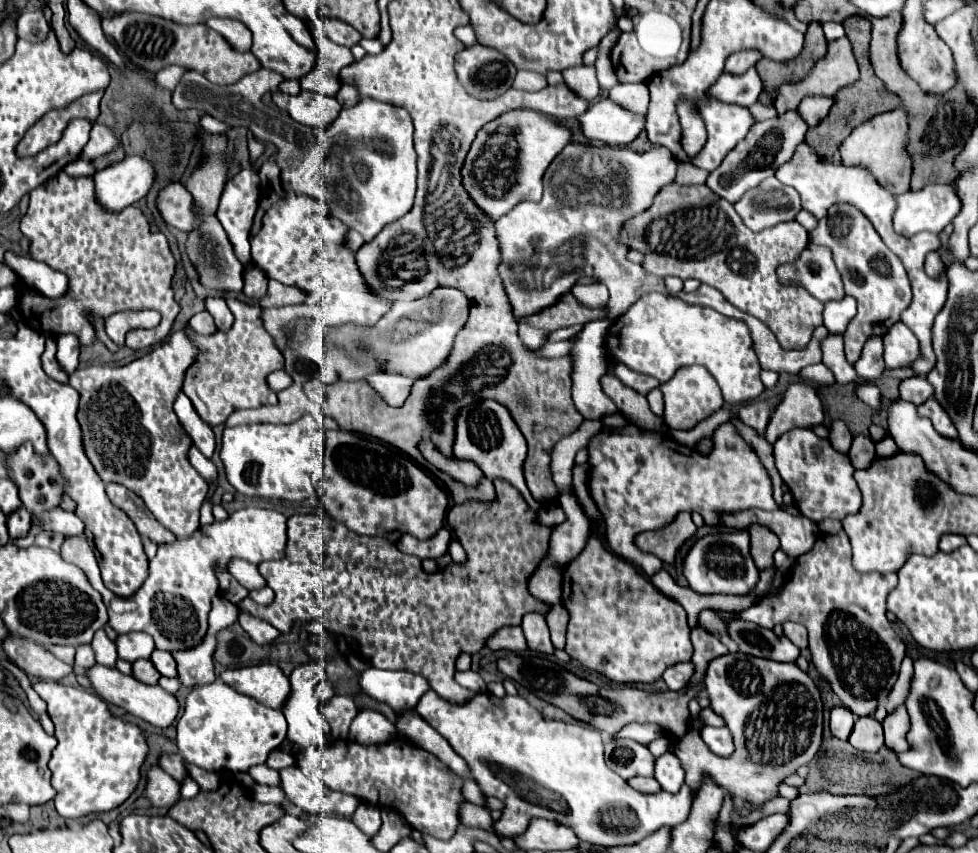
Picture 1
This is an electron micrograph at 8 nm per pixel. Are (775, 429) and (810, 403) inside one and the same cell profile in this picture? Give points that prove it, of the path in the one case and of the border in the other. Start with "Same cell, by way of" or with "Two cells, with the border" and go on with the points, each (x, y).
Same cell, by way of (790, 413)

